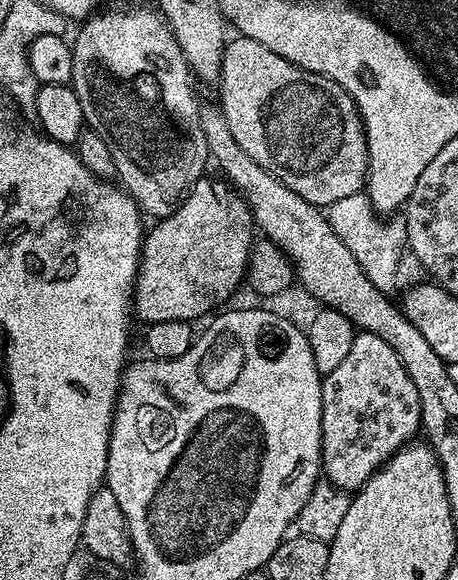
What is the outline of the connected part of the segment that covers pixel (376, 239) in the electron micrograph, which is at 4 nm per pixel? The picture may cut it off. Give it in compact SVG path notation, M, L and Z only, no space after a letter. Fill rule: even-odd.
M363 192L337 200L335 204L328 207L327 217L332 231L339 236L339 240L343 241L347 250L355 256L355 260L359 261L359 266L363 268L363 272L371 280L371 284L375 284L375 288L379 288L381 293L391 294L391 291L397 286L401 258L399 250L401 246L403 248L402 239L395 238L396 234L399 234L398 229L396 232L395 229L387 228L381 222L383 220L373 209L368 195Z

